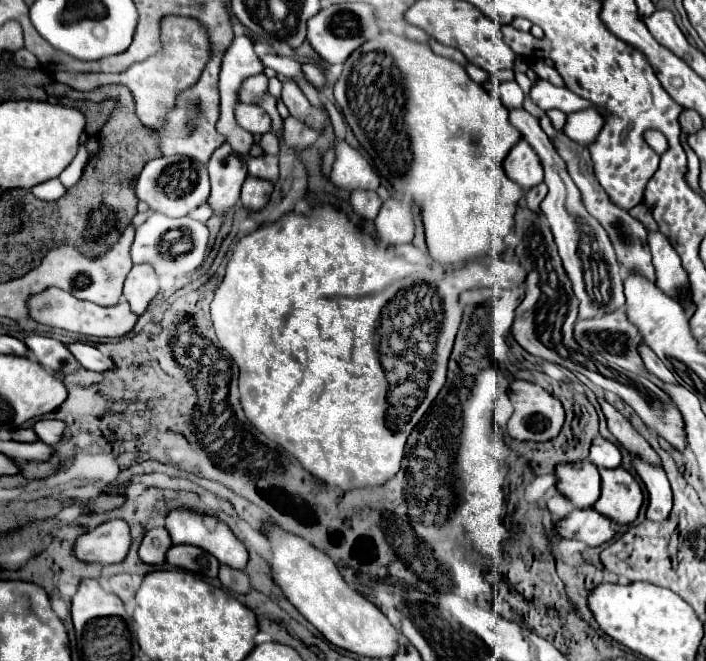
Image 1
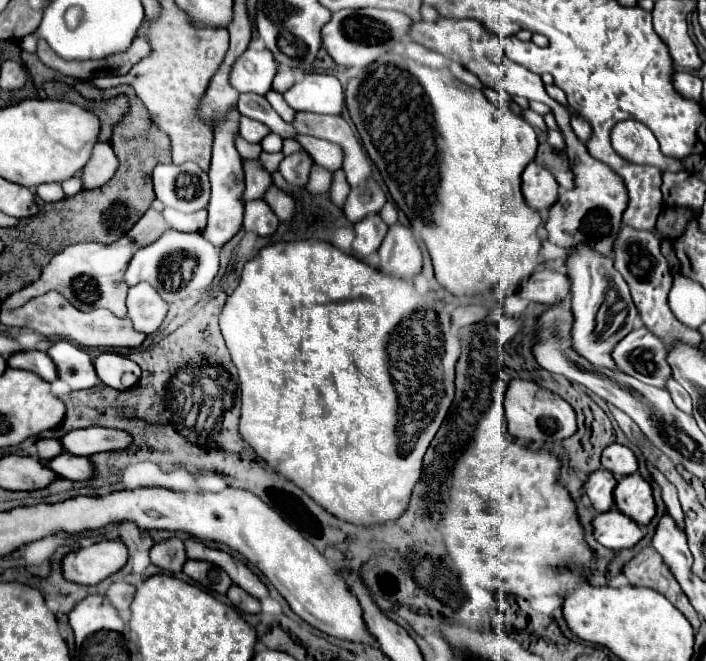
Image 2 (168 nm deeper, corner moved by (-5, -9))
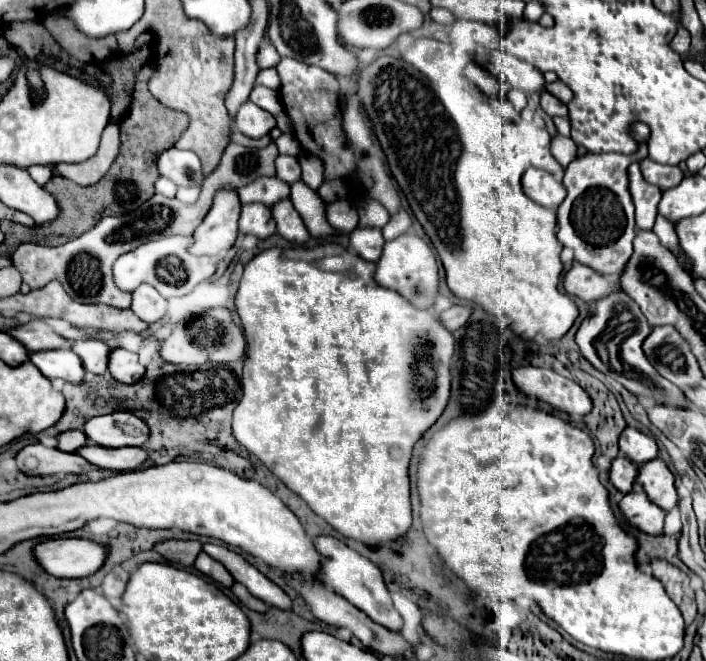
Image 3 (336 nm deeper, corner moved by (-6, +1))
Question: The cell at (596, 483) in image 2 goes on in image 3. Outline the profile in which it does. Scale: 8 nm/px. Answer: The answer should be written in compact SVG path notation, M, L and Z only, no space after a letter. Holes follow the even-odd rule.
M617 456L617 458L611 462L609 482L611 482L619 492L627 494L627 492L633 488L635 476L637 476L637 468L635 468L635 464L629 462L627 458Z

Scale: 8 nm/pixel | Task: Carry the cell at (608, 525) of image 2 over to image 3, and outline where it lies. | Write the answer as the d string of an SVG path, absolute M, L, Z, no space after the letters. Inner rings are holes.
M639 486L623 496L623 500L619 502L619 510L623 514L623 520L631 528L637 528L645 534L661 534L665 512L649 502Z

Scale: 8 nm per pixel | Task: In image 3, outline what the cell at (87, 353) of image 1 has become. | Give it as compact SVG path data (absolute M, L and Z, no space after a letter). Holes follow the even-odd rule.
M115 348L109 354L109 372L115 380L123 384L135 384L139 378L143 378L145 368L139 362L139 356L135 352Z

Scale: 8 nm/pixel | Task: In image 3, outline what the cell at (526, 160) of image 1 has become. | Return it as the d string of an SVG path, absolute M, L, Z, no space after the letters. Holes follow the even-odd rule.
M531 166L525 174L523 174L523 192L537 204L547 206L551 210L557 210L557 206L563 202L565 198L565 186L547 170L539 170L535 166Z

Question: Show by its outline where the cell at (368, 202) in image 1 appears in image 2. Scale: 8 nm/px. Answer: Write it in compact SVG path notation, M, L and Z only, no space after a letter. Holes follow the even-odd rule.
M374 214L374 216L368 216L360 222L354 224L354 232L356 232L356 238L352 242L352 250L354 250L354 256L358 258L368 258L370 254L374 254L386 232L388 232L388 226L384 224L384 220L380 218L380 214Z

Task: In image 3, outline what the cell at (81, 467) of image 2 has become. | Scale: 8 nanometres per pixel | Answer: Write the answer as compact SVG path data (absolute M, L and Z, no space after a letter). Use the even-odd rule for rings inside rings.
M97 444L81 446L75 450L75 454L83 456L89 464L105 468L105 470L117 470L117 472L129 472L135 468L141 468L147 454L143 448L103 448Z

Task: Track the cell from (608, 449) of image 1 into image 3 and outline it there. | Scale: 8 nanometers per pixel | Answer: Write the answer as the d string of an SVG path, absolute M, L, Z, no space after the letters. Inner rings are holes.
M625 428L619 436L619 450L631 458L631 462L635 462L637 466L653 460L657 456L657 444L651 436L641 434L635 428Z

